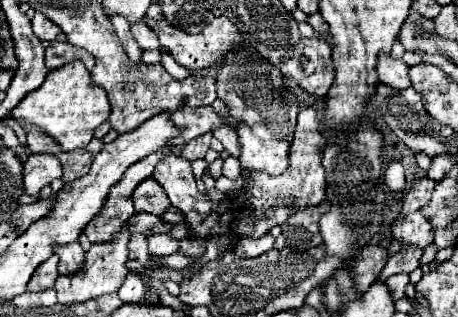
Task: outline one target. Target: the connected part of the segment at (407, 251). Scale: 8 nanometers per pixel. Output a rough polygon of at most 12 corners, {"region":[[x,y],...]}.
{"region":[[403,246],[391,256],[377,282],[393,274],[411,274],[421,250]]}

